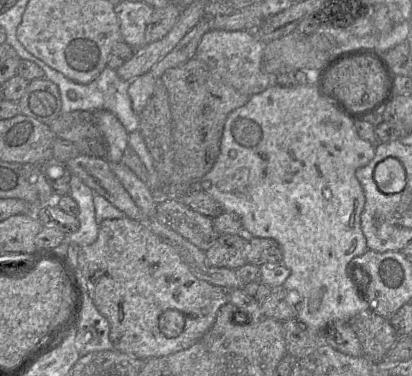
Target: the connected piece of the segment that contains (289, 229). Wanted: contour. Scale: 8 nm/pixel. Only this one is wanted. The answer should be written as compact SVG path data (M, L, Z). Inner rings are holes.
M313 82L294 87L284 87L275 83L263 92L250 96L245 105L233 110L228 115L221 138L219 156L210 171L197 182L197 187L219 202L224 211L238 214L241 217L243 228L254 237L270 238L281 246L283 264L290 272L283 287L298 292L300 302L297 305L296 319L312 331L321 332L334 321L348 322L356 314L369 308L363 294L354 283L353 272L357 271L358 274L358 271L362 271L362 269L356 267L356 265L351 267L351 261L368 250L366 238L361 228L361 214L365 206L365 195L356 177L356 171L367 165L374 156L375 146L358 135L353 120L342 114L319 95Z

